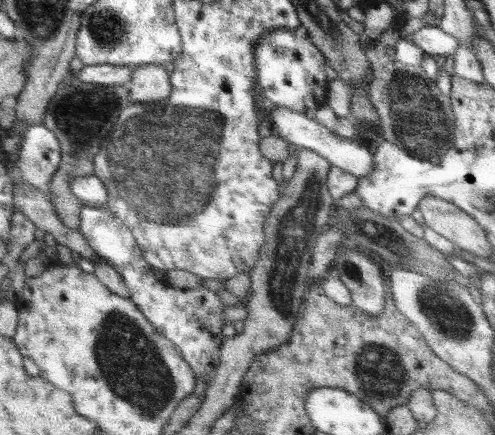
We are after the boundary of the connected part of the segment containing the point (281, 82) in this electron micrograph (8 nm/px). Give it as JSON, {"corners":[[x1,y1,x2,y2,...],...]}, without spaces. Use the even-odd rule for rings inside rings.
{"corners":[[302,26,294,30,274,30,272,34,268,32,258,40,254,50,255,73,259,88,262,88,262,93,270,105,293,108,296,112,305,113,320,107,326,101,331,81,324,72,328,62,318,48,314,47,308,32]]}

